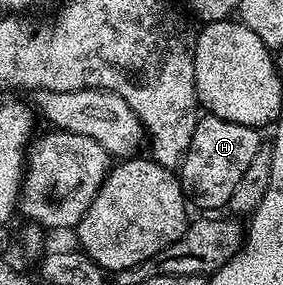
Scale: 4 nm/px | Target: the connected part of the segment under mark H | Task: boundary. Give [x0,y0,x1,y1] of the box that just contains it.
[177,113,261,212]

